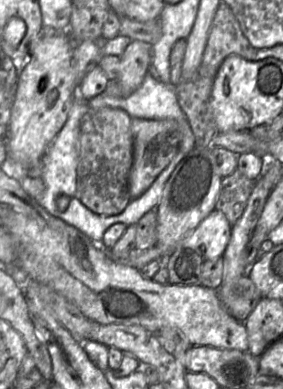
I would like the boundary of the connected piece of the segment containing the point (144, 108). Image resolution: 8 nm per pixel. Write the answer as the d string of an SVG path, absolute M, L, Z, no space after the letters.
M149 68L140 87L128 97L115 96L120 101L115 103L132 118L183 122L187 118L179 106L175 87L155 79Z

